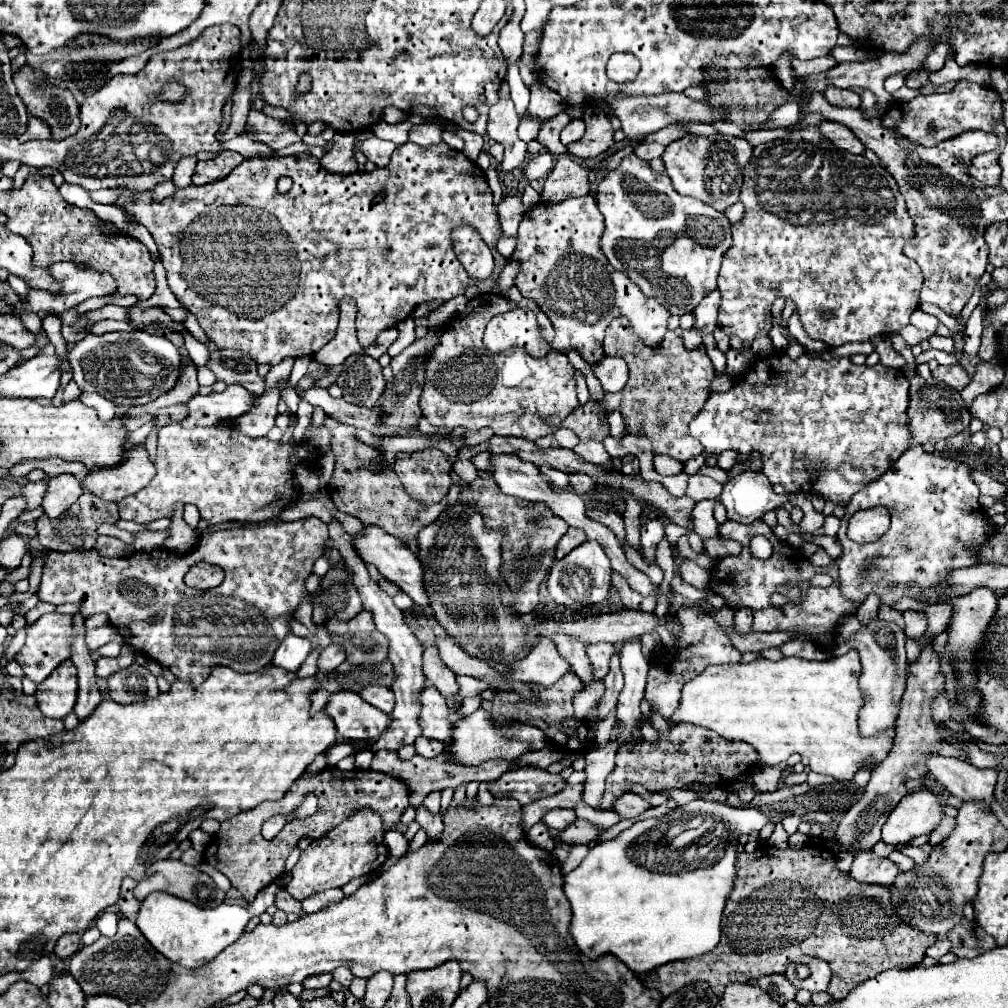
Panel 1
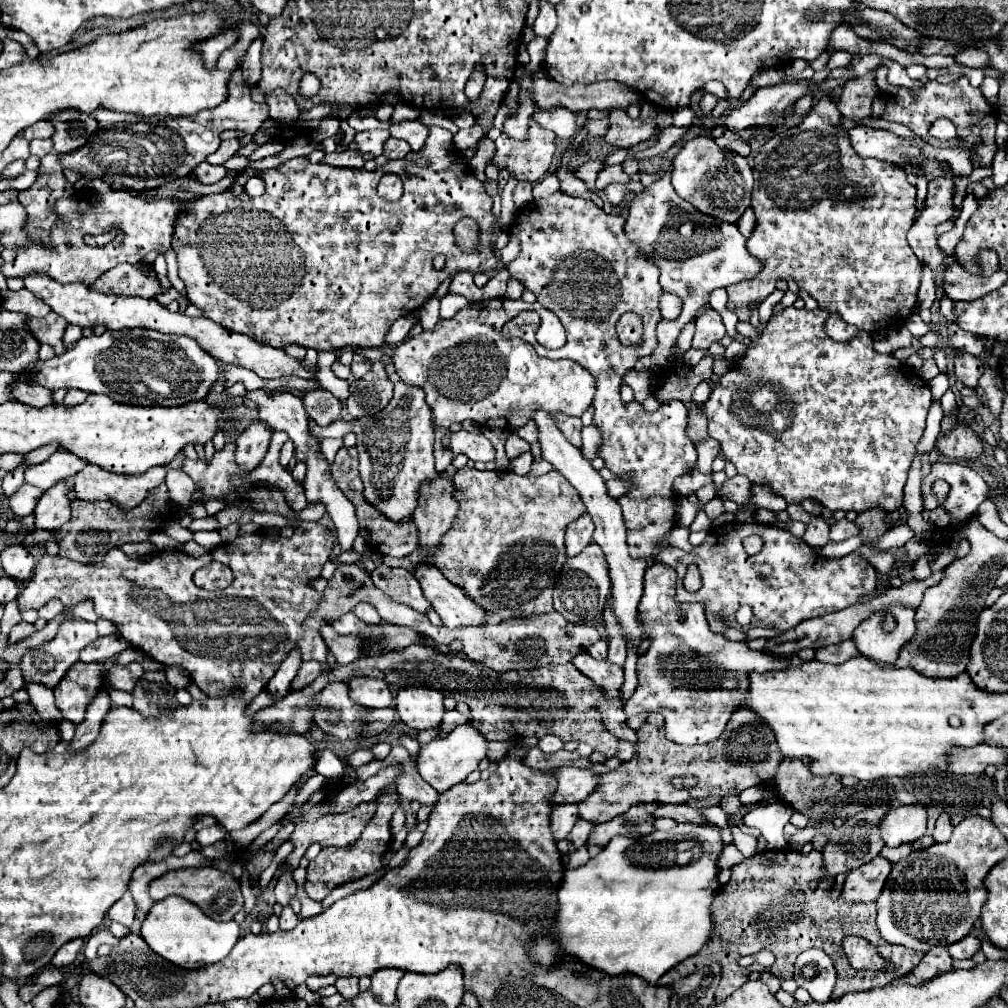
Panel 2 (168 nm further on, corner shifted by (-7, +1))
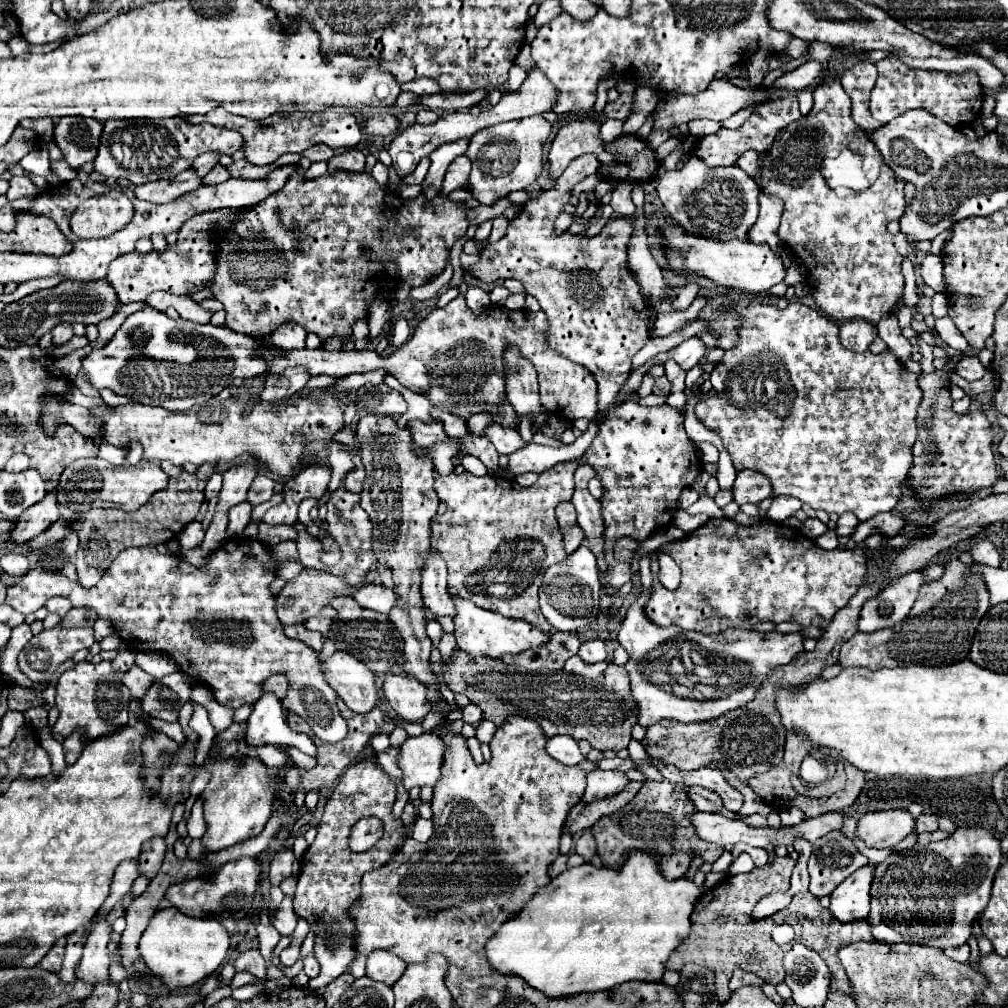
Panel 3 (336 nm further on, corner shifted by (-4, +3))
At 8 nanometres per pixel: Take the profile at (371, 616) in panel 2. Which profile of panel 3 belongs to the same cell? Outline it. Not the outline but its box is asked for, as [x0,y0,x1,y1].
[354,583,396,613]

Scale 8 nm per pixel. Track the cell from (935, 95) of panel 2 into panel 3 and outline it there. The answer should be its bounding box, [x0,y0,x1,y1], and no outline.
[870,55,984,127]

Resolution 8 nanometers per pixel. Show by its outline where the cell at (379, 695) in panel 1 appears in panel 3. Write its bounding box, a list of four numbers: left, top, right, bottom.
[320,651,380,713]

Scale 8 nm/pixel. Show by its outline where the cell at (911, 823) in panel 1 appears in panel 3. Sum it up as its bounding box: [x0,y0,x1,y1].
[856,809,914,847]

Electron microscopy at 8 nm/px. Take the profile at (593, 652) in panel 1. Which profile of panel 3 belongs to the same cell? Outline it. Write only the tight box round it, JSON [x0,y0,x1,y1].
[578,639,606,665]

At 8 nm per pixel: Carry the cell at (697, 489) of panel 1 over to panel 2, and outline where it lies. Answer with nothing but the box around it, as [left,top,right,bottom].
[717,475,753,505]

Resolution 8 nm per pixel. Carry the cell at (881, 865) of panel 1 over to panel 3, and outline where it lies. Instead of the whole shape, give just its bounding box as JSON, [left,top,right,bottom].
[830,867,872,923]

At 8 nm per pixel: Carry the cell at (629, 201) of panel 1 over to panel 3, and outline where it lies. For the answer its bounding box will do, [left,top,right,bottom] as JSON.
[662,223,786,293]

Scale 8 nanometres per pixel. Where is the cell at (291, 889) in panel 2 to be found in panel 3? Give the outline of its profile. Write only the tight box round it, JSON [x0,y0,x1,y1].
[268,845,294,887]

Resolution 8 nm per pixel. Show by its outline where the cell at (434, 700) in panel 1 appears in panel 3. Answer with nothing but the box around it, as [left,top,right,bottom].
[382,675,430,723]

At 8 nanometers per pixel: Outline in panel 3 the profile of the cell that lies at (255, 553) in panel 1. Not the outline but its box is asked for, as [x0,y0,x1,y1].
[6,539,348,743]

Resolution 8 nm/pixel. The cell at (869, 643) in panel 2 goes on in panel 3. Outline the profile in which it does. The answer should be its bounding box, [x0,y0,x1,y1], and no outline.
[858,571,924,633]

